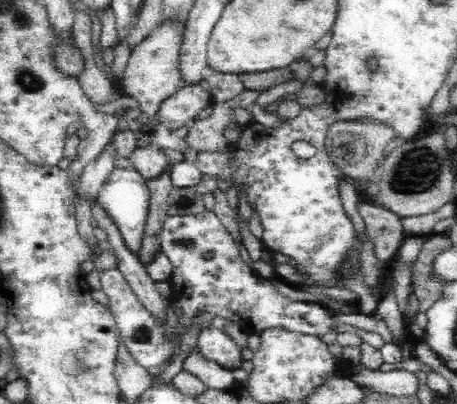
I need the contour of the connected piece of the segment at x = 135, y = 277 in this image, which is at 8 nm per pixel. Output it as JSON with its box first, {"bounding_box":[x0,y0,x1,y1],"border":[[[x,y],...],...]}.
{"bounding_box":[91,201,168,318],"border":[[[97,201],[91,204],[91,214],[94,220],[98,221],[97,226],[106,233],[108,244],[117,258],[117,269],[125,276],[125,280],[135,292],[139,302],[152,312],[153,316],[157,318],[164,316],[168,301],[158,294],[154,280],[149,277],[137,254],[128,248],[116,223],[108,217]]]}

